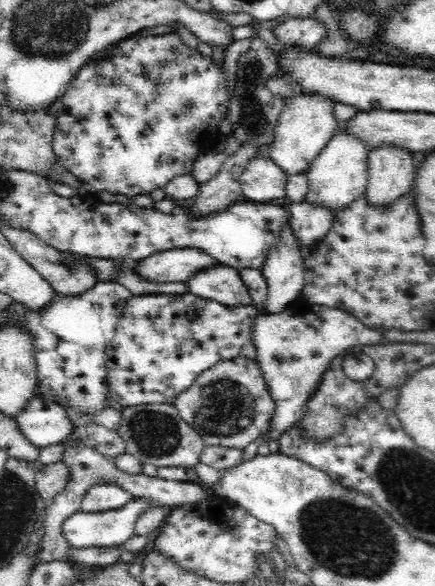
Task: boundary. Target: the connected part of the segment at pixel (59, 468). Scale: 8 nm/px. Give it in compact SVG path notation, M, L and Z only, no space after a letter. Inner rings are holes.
M60 461L54 464L41 466L36 475L35 488L39 497L51 502L57 493L60 493L70 481L72 472L68 465Z

